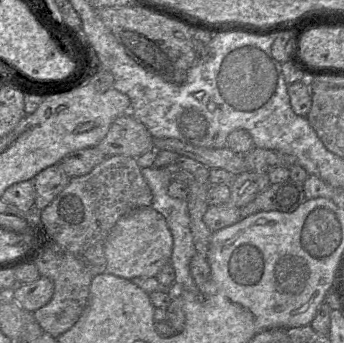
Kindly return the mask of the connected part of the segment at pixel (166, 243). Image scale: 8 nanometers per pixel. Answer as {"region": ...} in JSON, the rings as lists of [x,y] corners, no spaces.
{"region":[[[151,206],[133,209],[119,218],[104,242],[106,272],[128,280],[134,277],[156,277],[160,269],[170,262],[172,248],[173,237],[163,215]]]}

